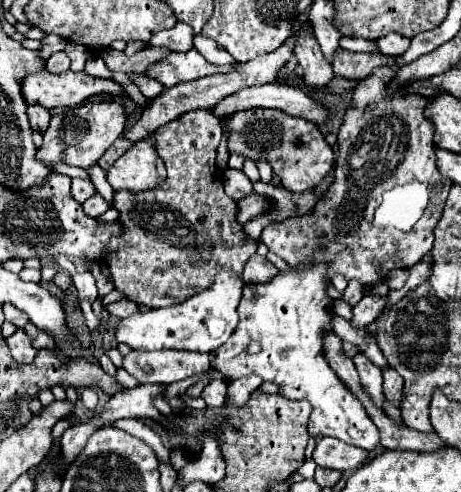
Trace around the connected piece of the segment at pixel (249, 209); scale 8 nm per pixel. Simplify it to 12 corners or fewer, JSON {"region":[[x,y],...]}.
{"region":[[259,194],[239,200],[241,224],[259,216],[269,206]]}

